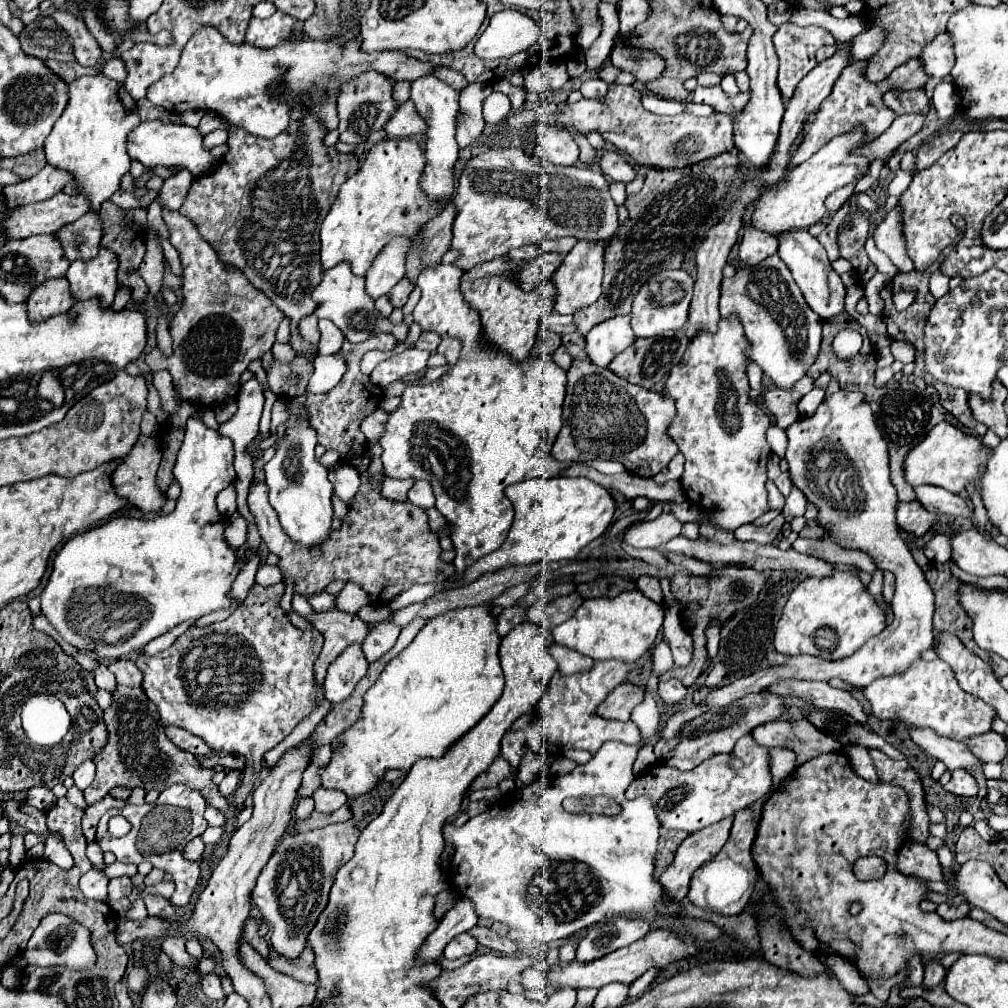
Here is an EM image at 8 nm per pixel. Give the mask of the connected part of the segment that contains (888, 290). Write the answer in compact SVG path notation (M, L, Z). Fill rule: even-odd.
M913 274L915 278L913 280L907 280L907 276L897 276L891 284L887 284L881 290L881 298L883 298L883 302L885 302L885 310L883 310L883 320L885 320L885 324L887 324L887 332L889 332L889 338L893 338L893 340L897 340L897 334L899 334L899 340L907 340L907 342L911 342L915 348L917 348L916 355L916 368L914 374L918 377L927 379L931 385L936 383L936 380L925 370L925 362L923 353L923 324L925 324L925 318L929 316L929 310L933 308L933 304L935 304L935 298L933 298L933 294L929 292L929 276L927 274L923 274L923 280L921 280L921 276L919 274ZM907 288L911 288L913 292L915 292L915 302L907 308L907 310L903 310L903 312L897 312L897 308L895 308L895 304L893 304L893 294L895 292L899 292L899 290L907 290Z

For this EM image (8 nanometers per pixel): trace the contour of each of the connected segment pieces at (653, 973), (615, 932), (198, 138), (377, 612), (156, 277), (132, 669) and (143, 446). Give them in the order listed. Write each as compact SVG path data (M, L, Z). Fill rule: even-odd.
M651 968L643 976L639 976L635 982L631 982L629 1000L637 1000L641 994L645 994L649 990L649 986L653 984L653 980L657 978L657 974L659 974L659 968Z
M617 918L597 924L577 946L577 960L589 962L601 958L617 948L629 946L649 932L649 920L645 918Z
M151 120L151 122L141 122L137 126L137 130L133 130L133 134L129 134L129 142L127 142L127 150L129 156L139 160L145 168L153 168L153 166L185 166L187 170L193 172L193 176L203 174L205 170L214 167L214 161L211 161L209 150L203 146L203 134L199 132L199 128L193 126L183 126L183 124L163 124L159 120Z
M367 604L367 606L363 606L359 612L357 612L357 616L361 618L361 620L365 620L365 622L383 622L383 620L387 620L389 618L389 608L387 606L373 606L373 604Z
M155 242L147 244L147 254L137 272L145 280L149 292L157 294L161 288L161 278L163 278L163 252L161 252L159 244L155 244Z
M117 660L117 662L109 664L109 670L117 676L117 684L121 684L121 686L133 688L133 686L141 686L141 682L143 682L143 674L133 660Z
M141 436L137 446L133 446L133 450L125 456L125 460L113 472L113 486L115 486L117 494L121 498L127 498L131 504L135 504L143 512L159 512L167 502L167 496L157 486L159 464L161 464L161 448L159 448L157 440L153 440L149 436Z

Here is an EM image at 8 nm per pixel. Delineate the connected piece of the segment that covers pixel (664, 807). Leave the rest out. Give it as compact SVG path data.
M747 734L735 744L733 752L713 754L711 758L703 760L697 768L687 772L657 762L651 768L647 768L641 776L637 776L625 794L627 798L637 798L641 794L649 796L665 828L695 832L733 816L745 806L751 806L769 792L771 784L773 778L769 764L769 748L751 744L751 734Z

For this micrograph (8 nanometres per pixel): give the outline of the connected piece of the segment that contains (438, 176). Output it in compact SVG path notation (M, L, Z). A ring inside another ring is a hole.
M433 74L421 76L411 86L411 100L417 106L417 112L425 118L429 130L425 140L425 160L427 168L423 174L423 190L429 194L431 202L437 204L443 198L449 198L455 190L453 166L459 156L459 146L455 142L455 114L459 112L459 90L449 86L447 82L435 78Z

